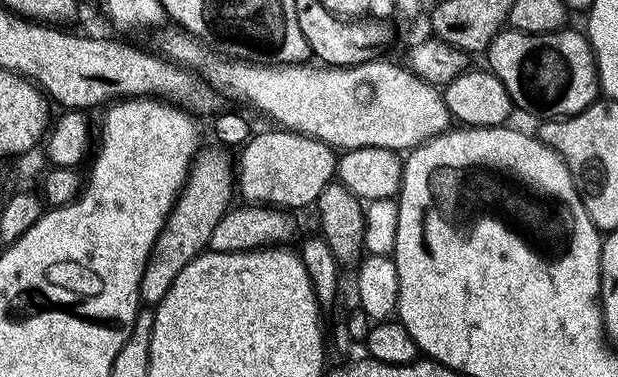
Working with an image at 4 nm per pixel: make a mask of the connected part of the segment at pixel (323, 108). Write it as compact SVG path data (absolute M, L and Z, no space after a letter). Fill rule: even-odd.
M172 31L176 32L160 36L159 51L164 59L199 70L218 92L257 108L262 115L277 120L281 129L313 136L336 150L374 146L400 154L433 136L441 136L453 123L443 91L405 65L403 68L379 58L350 68L317 66L312 62L270 64L229 59L201 44L189 32Z

